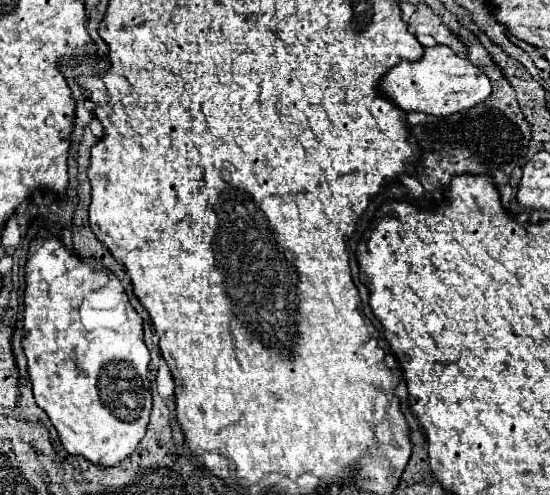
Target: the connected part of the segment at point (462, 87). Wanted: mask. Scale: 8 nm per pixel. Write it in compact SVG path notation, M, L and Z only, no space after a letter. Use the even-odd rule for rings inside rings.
M432 46L424 50L424 56L416 62L402 60L394 68L390 68L380 78L380 94L394 102L404 112L424 112L432 116L446 116L458 110L466 110L484 102L492 90L488 76L470 64L468 58L458 56L454 50L446 46Z

